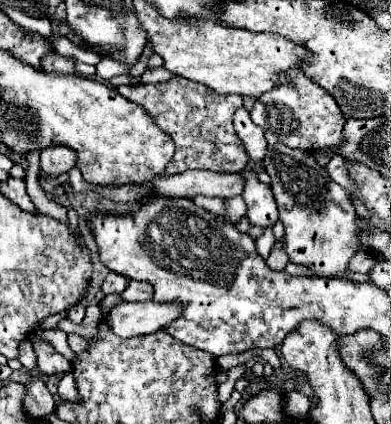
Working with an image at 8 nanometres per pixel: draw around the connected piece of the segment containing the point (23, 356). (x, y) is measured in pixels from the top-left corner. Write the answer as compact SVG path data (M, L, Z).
M29 338L21 342L17 360L23 364L25 370L35 370L35 352L33 352L33 348L31 348L31 340L29 340Z

